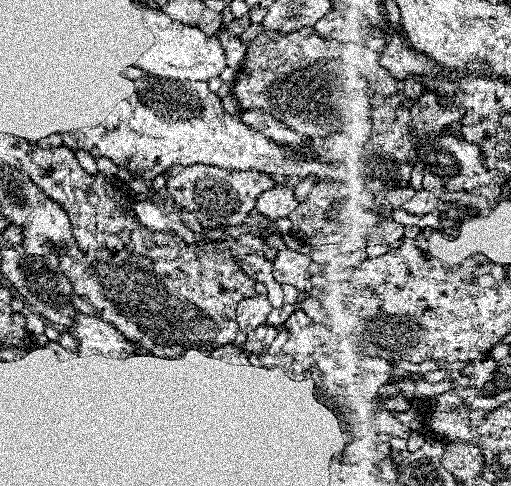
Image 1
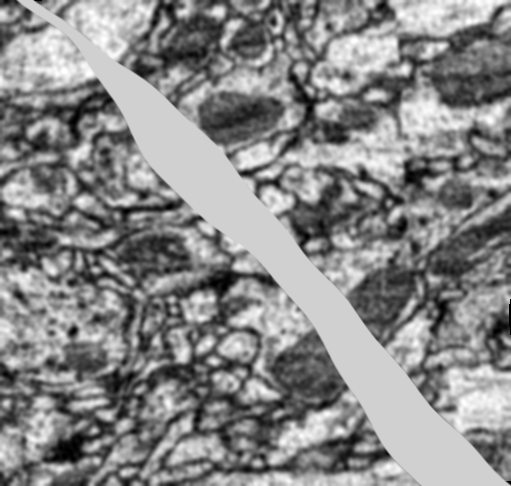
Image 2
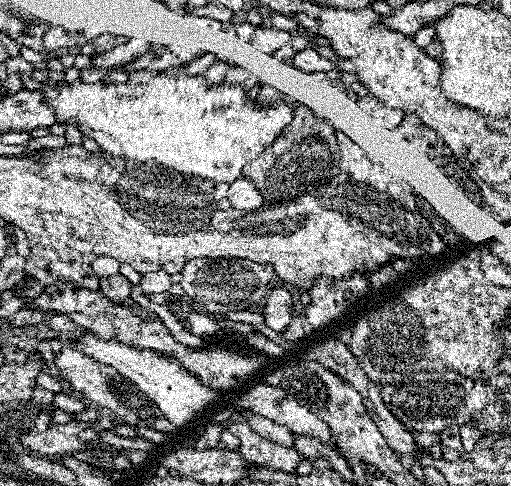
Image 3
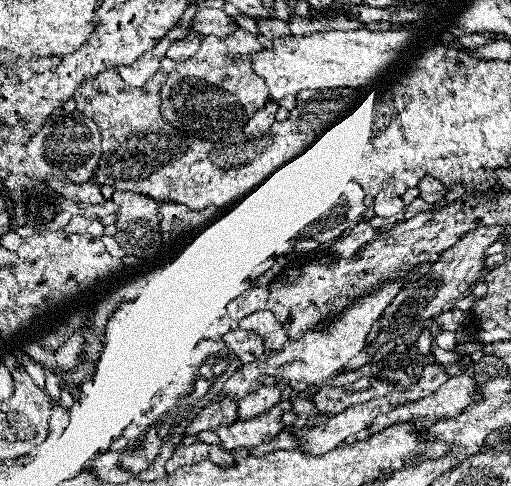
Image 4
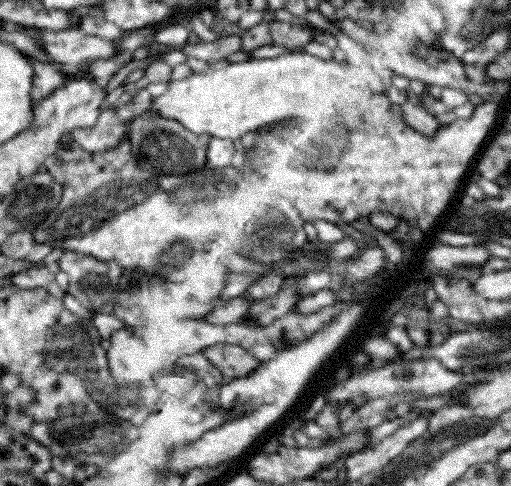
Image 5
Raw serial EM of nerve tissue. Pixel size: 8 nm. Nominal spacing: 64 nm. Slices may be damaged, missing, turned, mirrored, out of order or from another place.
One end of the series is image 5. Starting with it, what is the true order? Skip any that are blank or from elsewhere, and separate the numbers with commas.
5, 3, 4, 1, 2

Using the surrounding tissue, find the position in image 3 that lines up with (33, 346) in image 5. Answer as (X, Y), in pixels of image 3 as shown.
(427, 306)

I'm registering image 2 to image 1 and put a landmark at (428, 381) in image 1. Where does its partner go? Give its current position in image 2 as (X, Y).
(64, 398)

